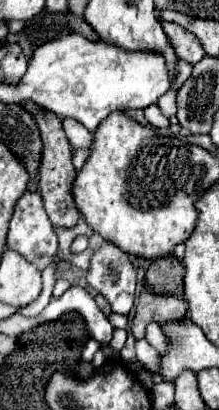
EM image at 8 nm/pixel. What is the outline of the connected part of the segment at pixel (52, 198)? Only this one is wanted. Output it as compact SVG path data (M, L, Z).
M42 108L42 112L36 116L36 124L42 132L42 166L40 166L40 194L44 198L44 208L50 216L50 222L54 226L64 226L64 228L70 228L70 226L76 226L78 218L80 218L80 212L74 204L74 196L72 196L72 182L76 178L76 168L72 164L72 148L64 136L64 130L62 130L62 124L60 124L60 118Z

